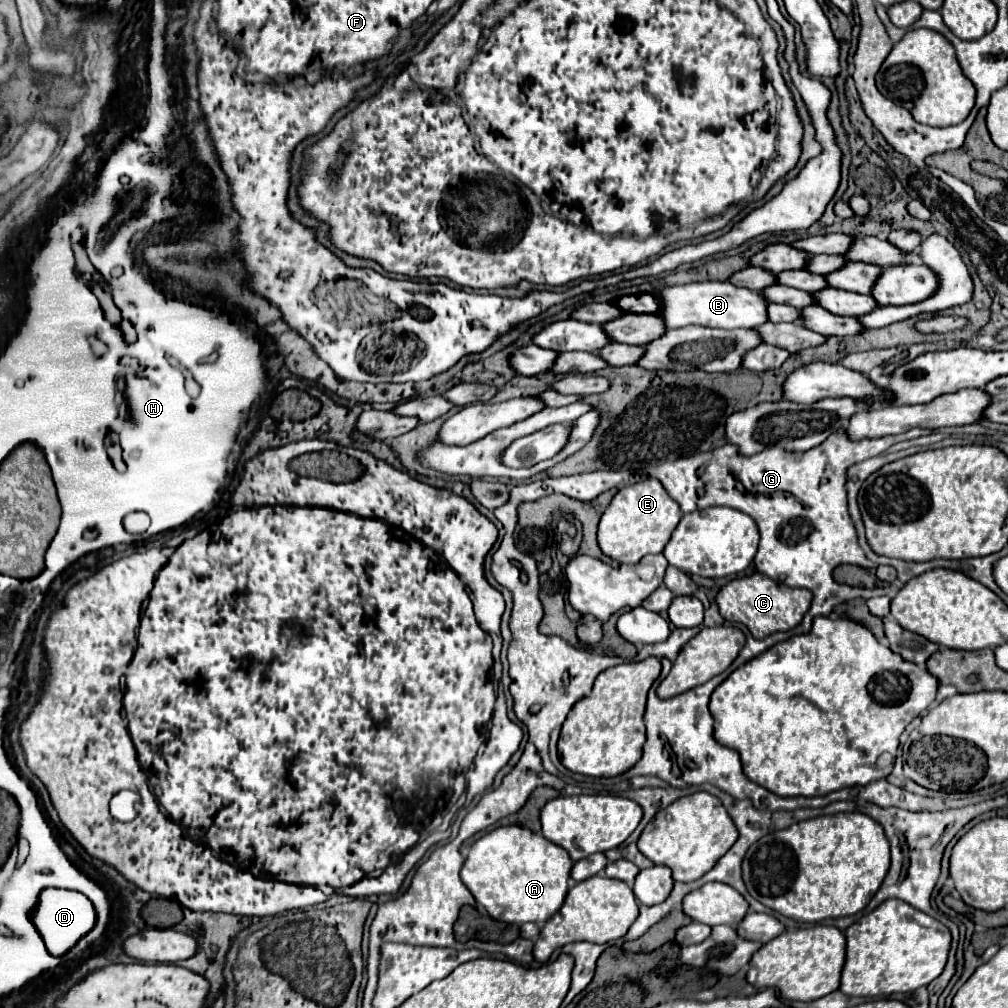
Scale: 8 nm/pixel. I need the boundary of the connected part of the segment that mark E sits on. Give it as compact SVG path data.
M646 479L622 487L606 507L598 525L598 545L604 555L620 563L636 563L648 553L662 553L672 531L682 519L682 511L656 479Z

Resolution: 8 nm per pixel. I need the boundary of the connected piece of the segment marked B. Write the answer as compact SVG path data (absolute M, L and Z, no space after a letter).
M700 281L686 285L670 285L662 287L656 293L660 301L660 311L656 315L662 317L664 325L670 327L686 327L686 325L702 325L712 329L752 329L768 321L766 317L766 301L758 291L750 291L744 287L736 287L728 281Z

